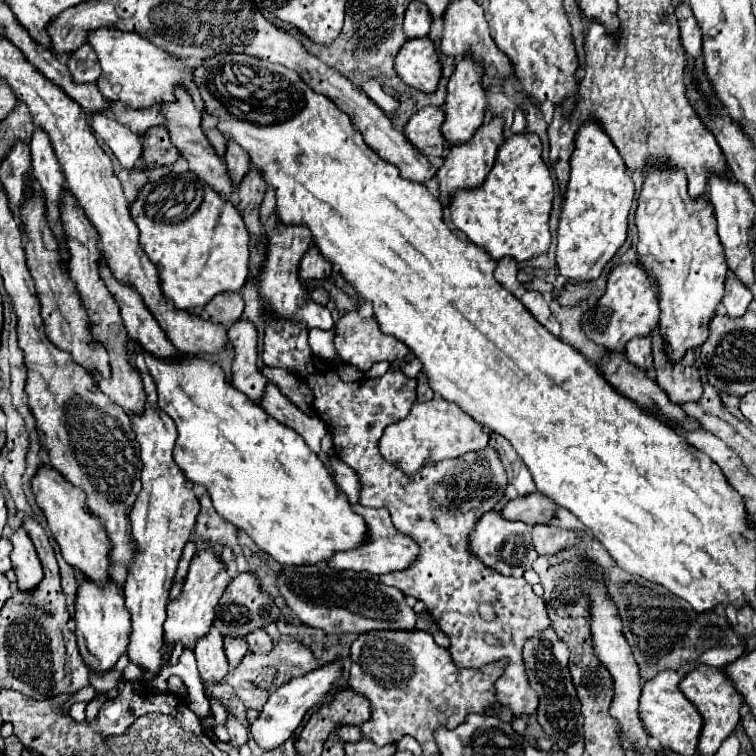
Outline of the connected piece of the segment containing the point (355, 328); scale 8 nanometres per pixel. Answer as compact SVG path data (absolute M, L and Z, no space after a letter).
M357 311L345 313L337 323L335 323L335 349L337 349L337 357L347 363L353 365L359 371L369 371L373 363L377 361L399 361L403 359L409 349L405 343L401 343L395 337L389 337L385 333L381 333L379 325L375 319L361 319Z

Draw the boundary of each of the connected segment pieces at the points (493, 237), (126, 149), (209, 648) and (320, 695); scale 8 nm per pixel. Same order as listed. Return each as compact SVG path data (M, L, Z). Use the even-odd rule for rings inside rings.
M535 133L511 135L499 147L497 161L485 183L479 189L457 191L449 205L453 225L475 245L487 249L493 259L511 255L517 261L527 261L549 249L551 235L547 221L553 201L553 179L541 151L541 139Z
M93 113L91 129L111 147L113 155L127 169L135 167L141 157L141 141L125 125L105 113Z
M211 629L203 639L197 641L195 657L203 683L217 685L223 681L225 673L229 671L229 665L223 653L223 637L217 629Z
M333 659L331 663L319 667L317 671L309 671L307 675L293 679L285 685L281 685L281 689L277 689L269 701L265 703L261 715L253 721L251 725L251 735L253 739L263 747L263 749L275 749L279 745L283 745L293 733L295 729L301 725L305 713L315 707L321 705L325 695L331 691L331 687L341 679L341 659Z

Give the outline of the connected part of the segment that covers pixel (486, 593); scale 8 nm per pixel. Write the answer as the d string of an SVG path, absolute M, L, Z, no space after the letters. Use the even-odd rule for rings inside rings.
M267 313L263 343L265 365L293 369L313 389L313 407L333 435L335 455L347 463L361 481L359 503L365 507L389 509L395 529L413 537L419 545L419 557L415 557L403 571L381 575L381 583L397 587L401 593L413 595L425 603L433 621L449 635L449 653L457 667L481 669L481 665L507 659L509 663L495 685L497 703L511 709L515 715L533 715L539 697L529 685L525 663L521 661L521 649L533 633L543 633L545 627L549 627L545 601L533 593L523 577L505 577L471 557L467 551L467 535L475 521L503 499L507 487L507 475L497 451L485 447L481 451L465 453L463 457L425 465L425 469L409 479L381 457L377 441L387 425L407 417L415 403L417 379L405 377L397 365L391 365L383 377L343 383L333 363L313 357L305 325L277 321ZM481 605L489 605L491 615L483 615Z

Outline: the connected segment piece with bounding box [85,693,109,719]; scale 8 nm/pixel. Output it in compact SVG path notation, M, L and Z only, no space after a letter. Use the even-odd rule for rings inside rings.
M101 693L99 697L95 697L93 701L89 701L87 703L87 709L85 709L85 715L87 715L87 719L93 719L95 715L97 715L97 711L101 709L101 705L107 701L109 697L107 697L107 693Z

